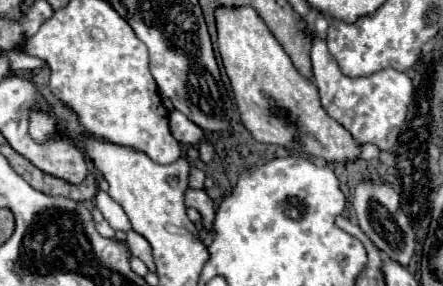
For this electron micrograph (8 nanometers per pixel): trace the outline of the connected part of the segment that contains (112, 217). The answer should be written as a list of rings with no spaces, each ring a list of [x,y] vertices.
[[[99,192],[95,196],[95,204],[97,204],[97,208],[101,210],[101,214],[105,216],[105,220],[109,222],[109,226],[113,230],[123,230],[123,232],[129,232],[131,230],[131,222],[127,218],[125,210],[107,192]]]

